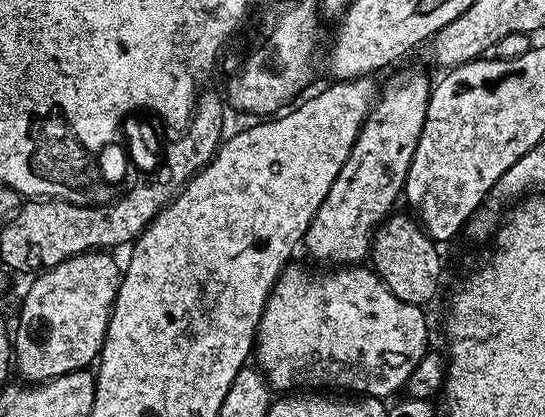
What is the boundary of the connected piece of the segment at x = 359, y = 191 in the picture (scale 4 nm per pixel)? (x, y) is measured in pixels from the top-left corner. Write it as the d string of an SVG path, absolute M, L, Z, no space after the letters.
M397 73L383 85L351 147L351 155L347 155L347 163L343 163L343 171L335 175L327 199L319 203L319 211L315 211L315 219L305 232L303 249L322 261L322 266L353 267L370 256L374 233L405 192L407 171L411 171L411 159L415 147L419 147L419 135L423 135L430 92L431 81L421 73Z

